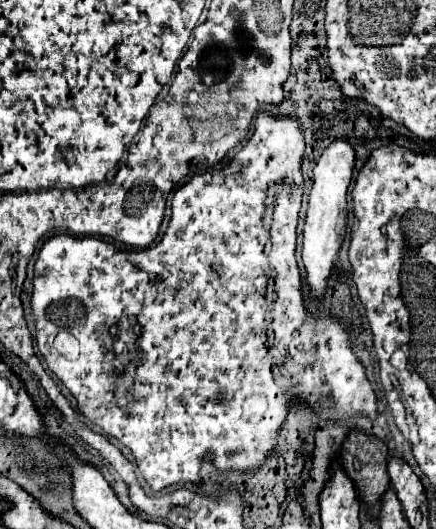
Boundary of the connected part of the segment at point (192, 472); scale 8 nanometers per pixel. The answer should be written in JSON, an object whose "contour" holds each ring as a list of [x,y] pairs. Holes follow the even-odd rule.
{"contour":[[[260,113],[258,119],[256,119],[256,127],[254,127],[252,137],[248,139],[248,143],[246,143],[236,155],[232,155],[232,157],[228,159],[226,167],[222,167],[222,169],[218,169],[218,171],[212,171],[212,173],[198,173],[198,175],[194,175],[188,183],[184,183],[182,187],[178,187],[178,191],[174,193],[174,199],[172,199],[172,217],[170,217],[168,229],[166,229],[166,233],[164,233],[164,239],[162,239],[160,243],[150,245],[150,247],[146,247],[146,249],[128,249],[128,251],[126,251],[126,249],[124,249],[124,251],[120,249],[120,251],[118,251],[114,245],[110,245],[110,243],[106,243],[106,241],[100,241],[100,239],[96,239],[96,237],[76,238],[63,233],[54,235],[52,239],[48,239],[48,241],[42,245],[40,253],[38,253],[38,259],[36,259],[36,265],[34,265],[34,293],[32,293],[32,313],[34,313],[34,319],[36,319],[36,341],[38,341],[38,349],[40,349],[40,353],[44,355],[50,371],[52,371],[54,375],[58,375],[58,379],[60,379],[60,381],[70,389],[70,393],[76,397],[76,401],[78,401],[78,411],[80,411],[86,419],[90,419],[94,425],[102,427],[102,431],[104,431],[106,435],[116,437],[120,443],[124,443],[124,445],[134,453],[134,459],[136,459],[136,463],[138,463],[140,473],[144,475],[144,479],[148,481],[148,485],[150,485],[154,491],[160,491],[160,489],[164,489],[164,487],[168,487],[168,485],[186,483],[186,481],[198,483],[198,481],[200,481],[200,465],[202,465],[202,461],[204,461],[204,455],[206,455],[206,459],[212,459],[220,471],[232,471],[232,469],[250,471],[250,469],[258,469],[258,467],[264,463],[266,455],[268,455],[268,453],[272,451],[272,447],[276,445],[278,429],[282,427],[284,417],[286,417],[286,413],[288,413],[288,403],[290,403],[294,397],[300,397],[302,401],[306,401],[306,403],[310,403],[310,405],[322,403],[324,409],[326,409],[332,417],[336,417],[336,419],[342,417],[342,415],[346,415],[346,413],[348,413],[348,415],[352,415],[352,413],[366,413],[366,415],[370,415],[370,417],[376,415],[376,395],[374,395],[374,391],[372,391],[372,385],[370,385],[368,379],[366,379],[366,373],[364,373],[362,363],[358,361],[358,357],[356,357],[356,355],[352,353],[352,349],[350,349],[348,331],[344,329],[344,325],[340,325],[340,321],[334,319],[334,317],[330,317],[330,315],[322,315],[322,317],[314,319],[314,317],[310,317],[310,315],[306,313],[306,309],[304,309],[304,305],[302,305],[300,273],[298,273],[296,255],[294,255],[294,251],[296,251],[296,223],[298,223],[298,211],[300,211],[300,199],[302,199],[302,177],[300,177],[300,175],[302,175],[302,173],[300,173],[302,155],[304,155],[304,137],[302,137],[296,121],[290,119],[290,117],[278,119],[278,117],[272,115],[272,113]],[[62,331],[64,331],[64,333],[70,333],[70,335],[76,339],[76,343],[78,343],[78,355],[74,355],[74,357],[64,357],[64,353],[56,349],[54,337],[58,337],[58,333],[62,333]],[[109,350],[112,351],[113,359],[108,361],[108,365],[106,365],[106,363],[104,363],[104,357],[106,357],[106,353]],[[144,351],[152,351],[152,357],[142,357]],[[128,367],[130,367],[130,377],[128,377],[126,381],[122,381],[124,375],[120,375],[120,373],[122,373],[124,369],[128,369]]]}

